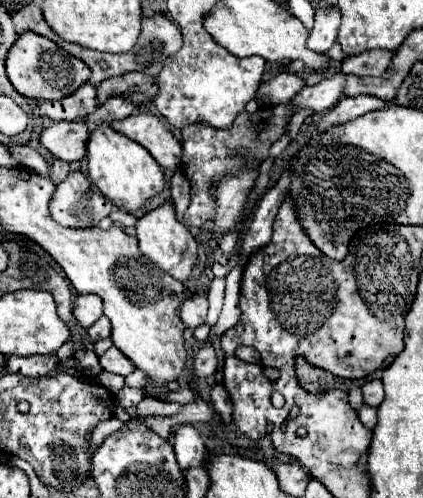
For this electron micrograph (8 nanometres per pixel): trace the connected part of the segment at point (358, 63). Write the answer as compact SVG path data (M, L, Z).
M369 50L363 54L349 56L341 62L343 74L355 74L355 76L379 76L389 66L395 52L385 50Z

